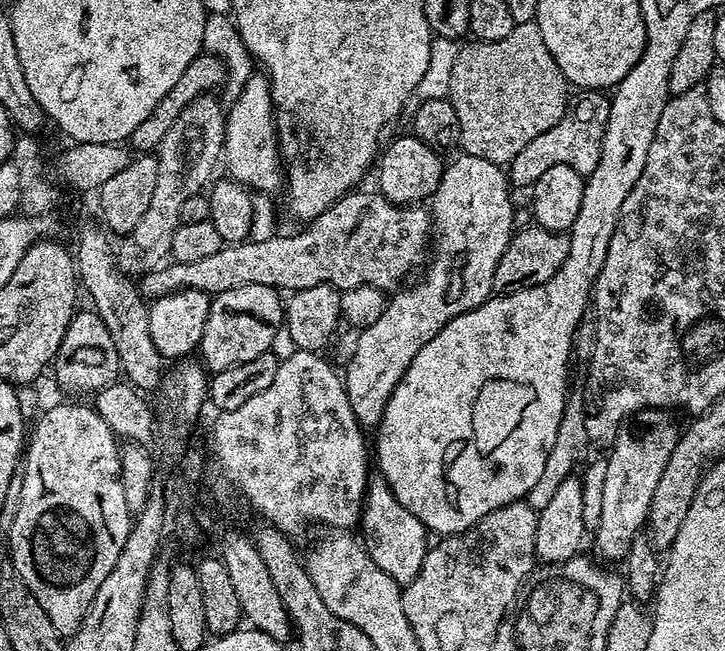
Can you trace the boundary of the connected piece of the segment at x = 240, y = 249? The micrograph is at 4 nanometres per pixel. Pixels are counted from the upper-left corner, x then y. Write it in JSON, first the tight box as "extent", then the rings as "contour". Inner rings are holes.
{"extent":[139,190,432,298],"contour":[[[353,190],[342,199],[335,200],[332,207],[326,209],[318,218],[309,221],[301,227],[304,228],[301,232],[296,232],[293,236],[275,234],[265,241],[254,241],[249,238],[242,244],[225,244],[222,250],[218,250],[218,254],[202,258],[198,262],[181,264],[172,262],[165,267],[155,268],[139,281],[140,295],[145,298],[157,298],[171,292],[198,290],[207,292],[209,297],[213,297],[226,290],[238,290],[238,286],[270,286],[291,294],[319,284],[331,284],[337,290],[363,284],[385,290],[399,289],[409,279],[407,276],[416,267],[419,269],[429,255],[432,232],[429,209],[424,206],[392,204],[376,190],[360,191]]]}

